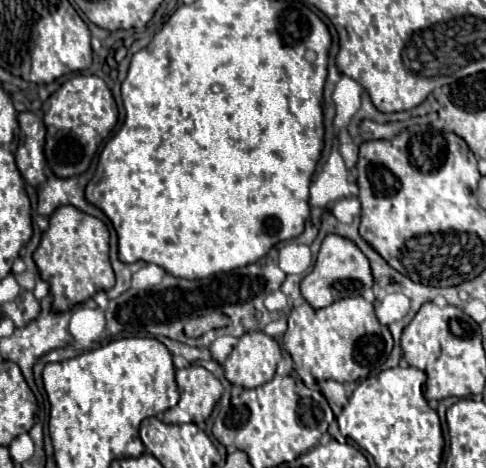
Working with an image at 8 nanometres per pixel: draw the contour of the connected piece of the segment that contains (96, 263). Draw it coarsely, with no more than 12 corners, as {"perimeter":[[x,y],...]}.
{"perimeter":[[50,215],[34,261],[56,311],[114,285],[104,221]]}

